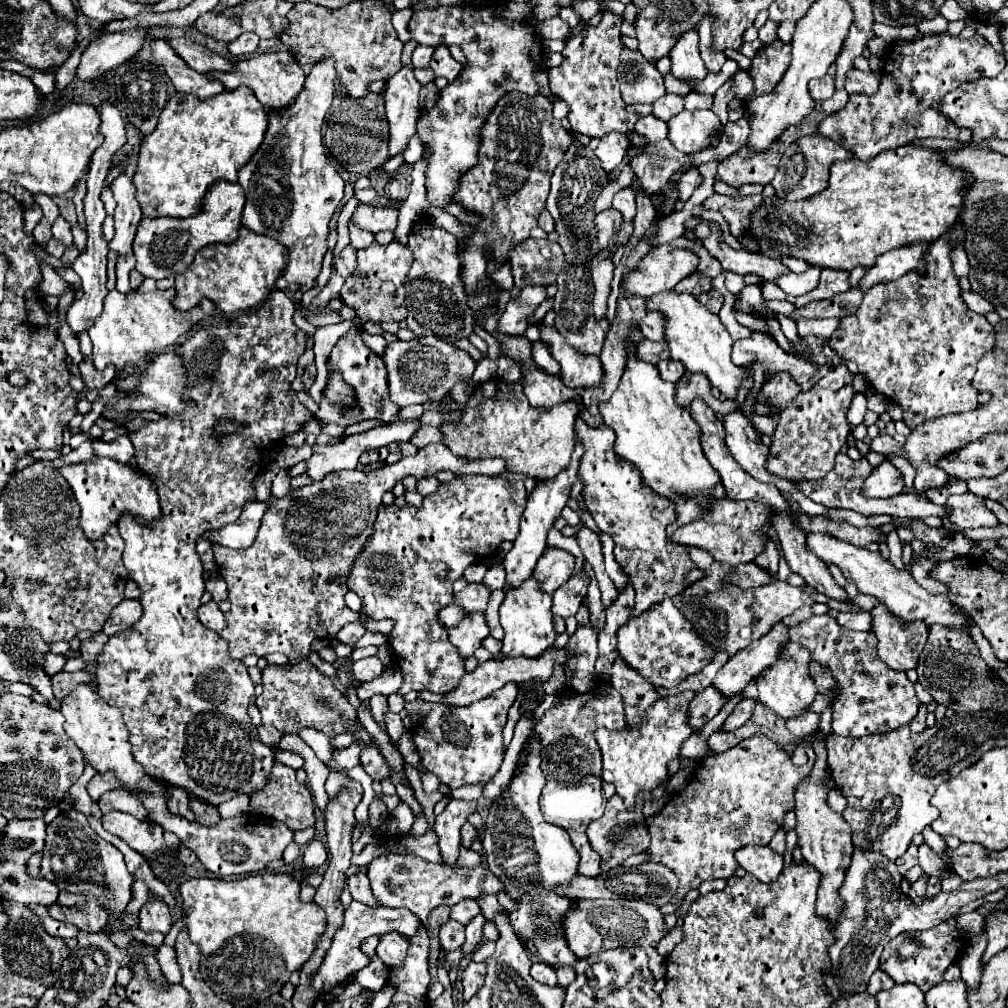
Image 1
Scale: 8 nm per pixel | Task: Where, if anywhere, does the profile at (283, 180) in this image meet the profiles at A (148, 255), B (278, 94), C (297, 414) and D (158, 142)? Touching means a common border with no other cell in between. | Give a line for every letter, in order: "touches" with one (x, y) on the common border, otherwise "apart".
A: touches (244, 201)
B: touches (294, 98)
C: touches (286, 295)
D: touches (257, 147)

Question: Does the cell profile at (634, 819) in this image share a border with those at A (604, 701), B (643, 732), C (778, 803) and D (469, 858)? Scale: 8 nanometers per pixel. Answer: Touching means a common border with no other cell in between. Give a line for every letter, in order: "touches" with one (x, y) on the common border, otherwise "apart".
A: touches (589, 841)
B: touches (624, 804)
C: touches (649, 835)
D: apart

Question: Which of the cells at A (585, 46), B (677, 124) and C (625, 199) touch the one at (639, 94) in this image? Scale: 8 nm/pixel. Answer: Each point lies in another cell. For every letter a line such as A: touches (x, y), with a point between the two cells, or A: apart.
A: touches (619, 85)
B: apart
C: apart

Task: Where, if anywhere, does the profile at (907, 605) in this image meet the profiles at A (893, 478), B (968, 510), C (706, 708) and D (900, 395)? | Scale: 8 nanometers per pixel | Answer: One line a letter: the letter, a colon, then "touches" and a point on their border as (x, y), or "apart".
A: apart
B: apart
C: apart
D: apart

